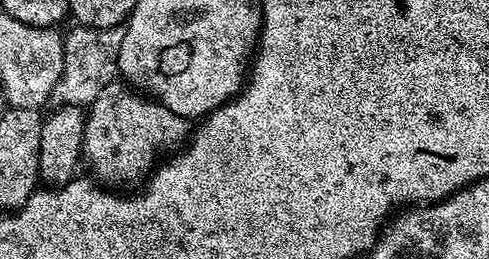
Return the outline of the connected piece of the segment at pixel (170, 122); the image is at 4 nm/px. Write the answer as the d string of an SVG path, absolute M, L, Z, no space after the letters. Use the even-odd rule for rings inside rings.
M123 83L105 86L97 99L91 102L85 116L83 161L91 164L90 176L107 187L131 185L139 180L142 182L154 170L157 164L155 156L162 149L175 144L178 146L189 137L188 118L169 111L169 107L160 101L140 95Z

